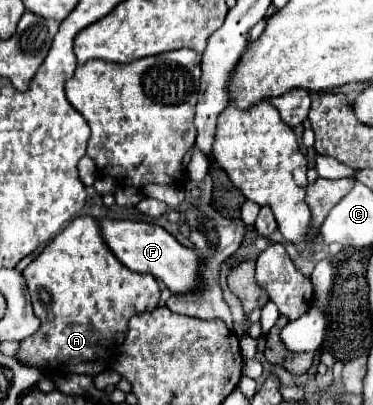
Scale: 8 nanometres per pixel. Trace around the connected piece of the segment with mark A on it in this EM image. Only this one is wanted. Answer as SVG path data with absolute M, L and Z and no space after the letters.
M83 215L73 219L47 247L25 267L23 277L31 295L31 305L37 317L41 319L39 333L27 337L19 347L19 361L25 365L35 365L43 369L67 371L67 373L85 373L99 375L107 369L107 361L101 363L97 357L109 357L115 353L115 335L125 333L127 321L143 311L153 311L159 301L159 285L151 275L129 271L119 259L113 257L107 243L101 235L101 225L97 219Z

